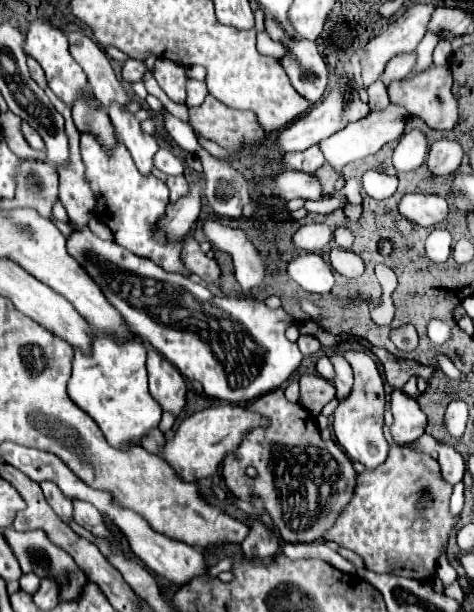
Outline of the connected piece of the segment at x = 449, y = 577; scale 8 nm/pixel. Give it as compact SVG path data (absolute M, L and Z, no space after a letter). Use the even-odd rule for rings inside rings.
M444 553L444 555L440 557L440 561L438 561L436 577L442 581L442 585L444 585L444 587L448 587L448 585L452 585L452 583L456 583L456 581L458 581L458 575L456 575L454 567L450 567L450 563L446 561L446 553Z

